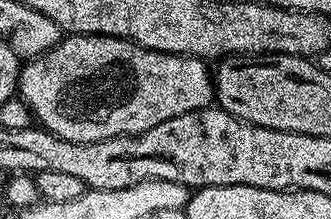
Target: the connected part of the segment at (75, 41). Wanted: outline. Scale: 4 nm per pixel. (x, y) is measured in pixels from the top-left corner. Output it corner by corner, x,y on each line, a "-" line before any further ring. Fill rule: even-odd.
67,34
57,46
20,67
17,95
29,105
32,117
54,136
88,144
116,140
118,136
139,136
169,118
206,108
215,100
215,82
212,69
197,56
149,50
116,36

